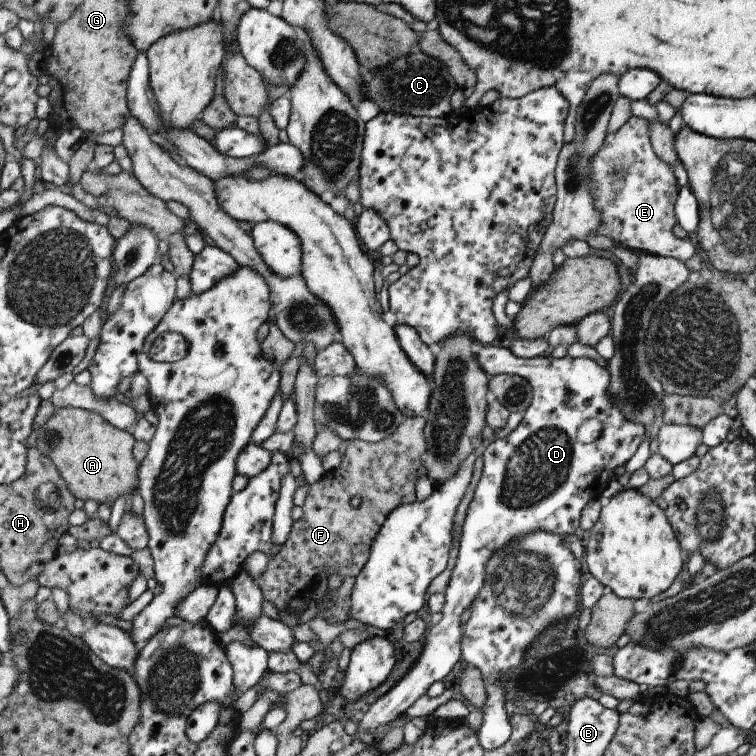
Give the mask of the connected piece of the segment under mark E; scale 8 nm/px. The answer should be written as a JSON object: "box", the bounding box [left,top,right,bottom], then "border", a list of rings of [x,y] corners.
{"box":[590,115,697,263],"border":[[[631,115],[623,126],[607,134],[601,148],[591,158],[590,172],[593,178],[595,204],[601,214],[601,230],[597,230],[600,235],[637,253],[671,257],[683,263],[694,256],[697,250],[694,241],[676,238],[672,232],[673,226],[676,225],[674,205],[679,187],[675,183],[675,176],[669,164],[659,160],[653,153],[649,139],[649,120]]]}

